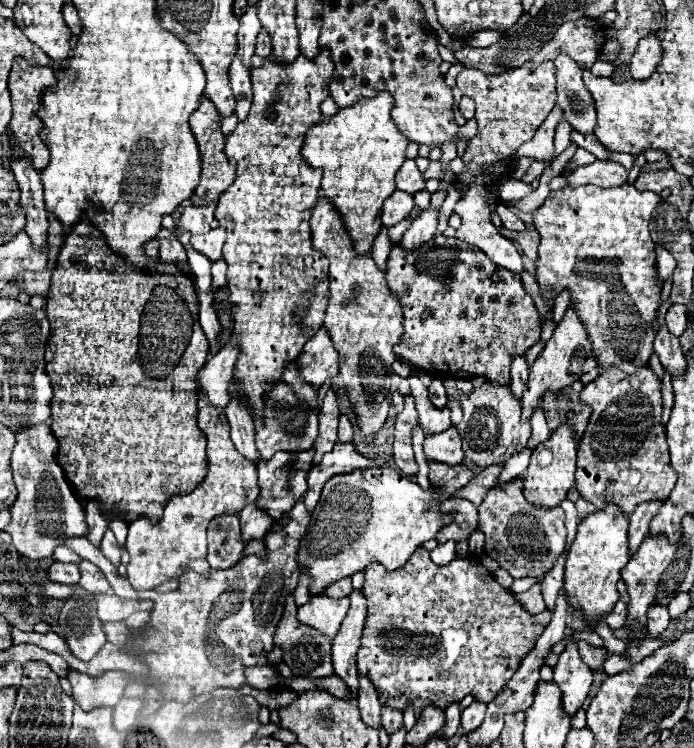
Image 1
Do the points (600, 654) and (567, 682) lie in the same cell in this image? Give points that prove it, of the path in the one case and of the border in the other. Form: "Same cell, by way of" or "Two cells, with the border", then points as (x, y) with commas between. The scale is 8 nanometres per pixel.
Two cells, with the border (577, 643), (580, 659), (582, 659), (582, 661), (584, 661), (584, 663), (586, 663), (586, 665), (590, 667), (590, 669), (593, 669), (594, 672)

